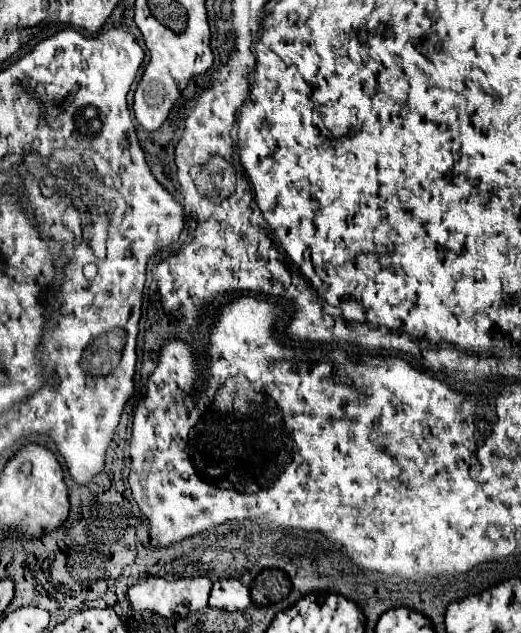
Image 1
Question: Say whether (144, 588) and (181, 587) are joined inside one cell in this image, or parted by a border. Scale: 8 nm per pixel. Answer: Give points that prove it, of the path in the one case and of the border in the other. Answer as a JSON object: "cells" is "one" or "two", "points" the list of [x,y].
{"cells":"one","points":[[162,601]]}

